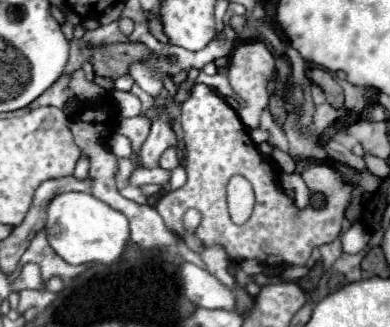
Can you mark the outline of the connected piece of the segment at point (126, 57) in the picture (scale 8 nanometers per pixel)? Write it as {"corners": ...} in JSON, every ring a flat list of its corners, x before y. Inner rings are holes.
{"corners":[[126,42,126,44,110,44,94,48,92,66,96,76,120,78,128,74,128,68,134,62,144,62,152,56,152,52,142,42]]}

